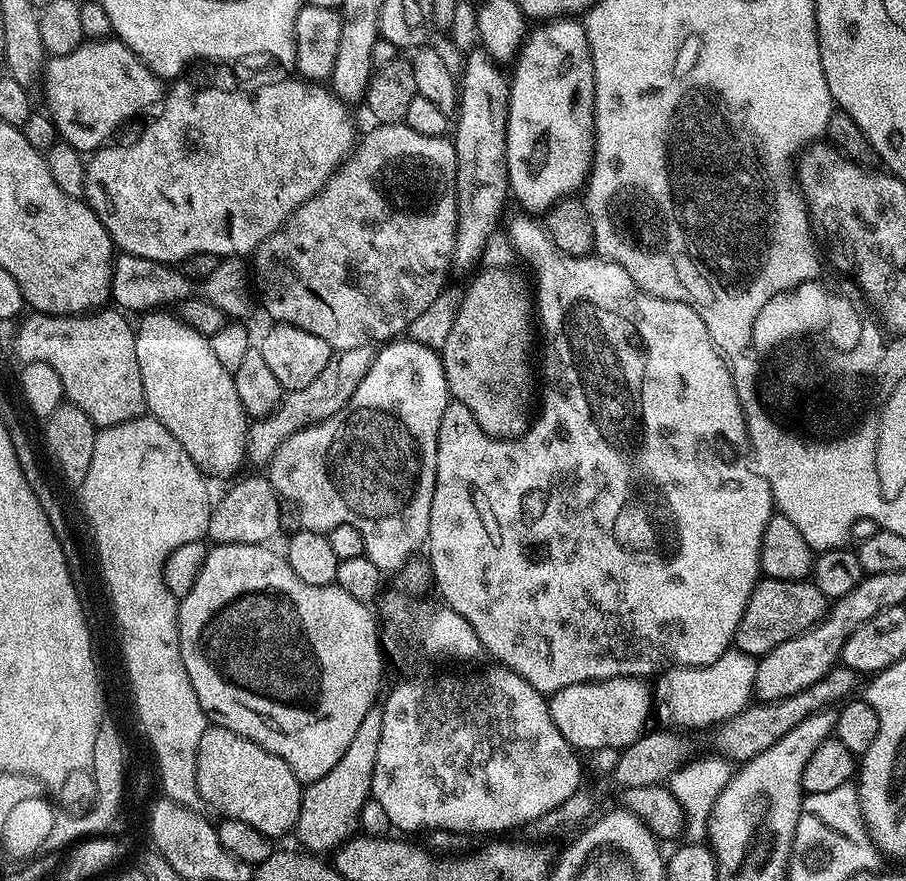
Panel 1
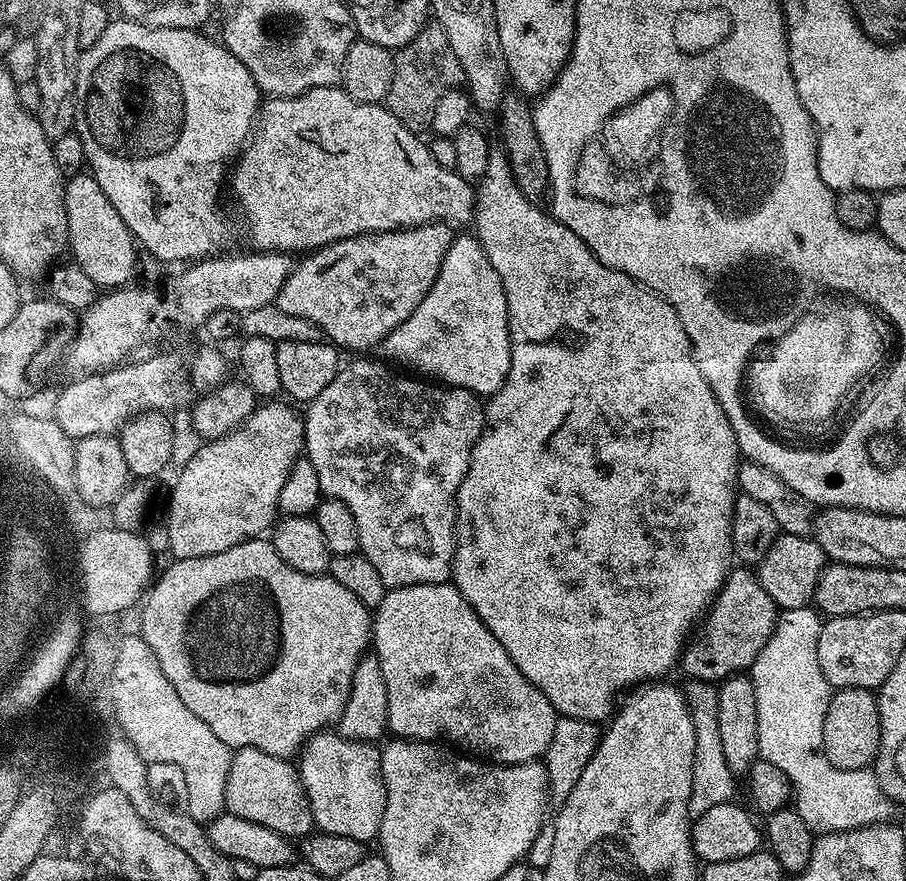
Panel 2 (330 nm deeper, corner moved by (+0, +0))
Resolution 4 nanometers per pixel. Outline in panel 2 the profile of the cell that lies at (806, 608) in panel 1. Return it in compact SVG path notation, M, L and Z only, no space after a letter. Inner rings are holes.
M744 566L733 567L703 617L702 627L689 639L678 661L679 667L684 667L689 681L723 682L730 676L747 673L762 646L766 646L777 615L776 604L760 585L759 575Z

